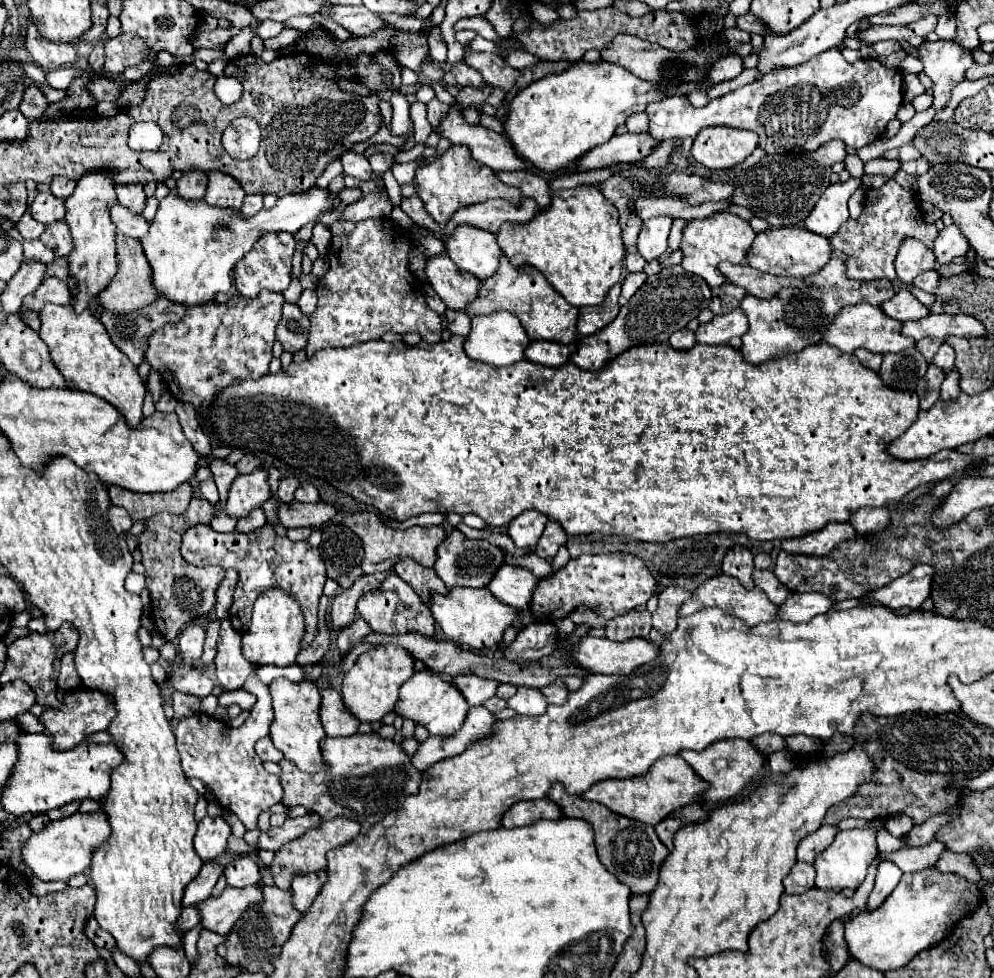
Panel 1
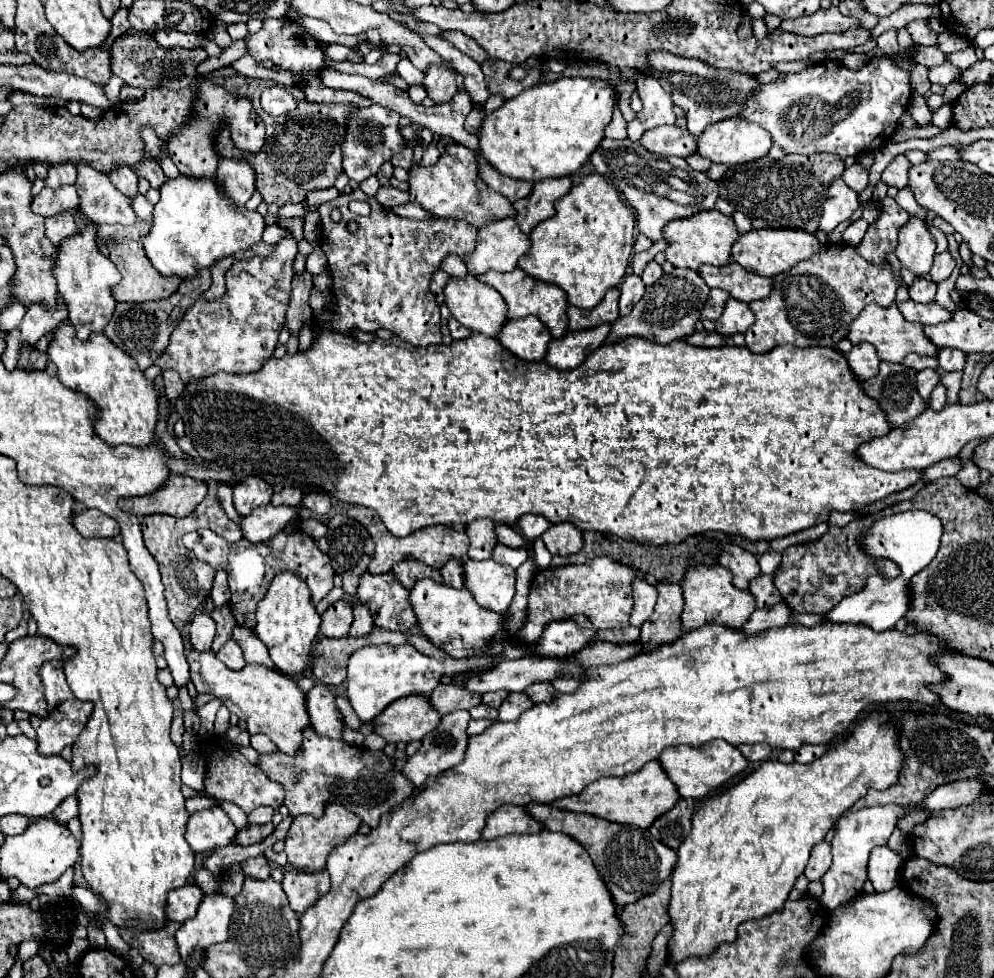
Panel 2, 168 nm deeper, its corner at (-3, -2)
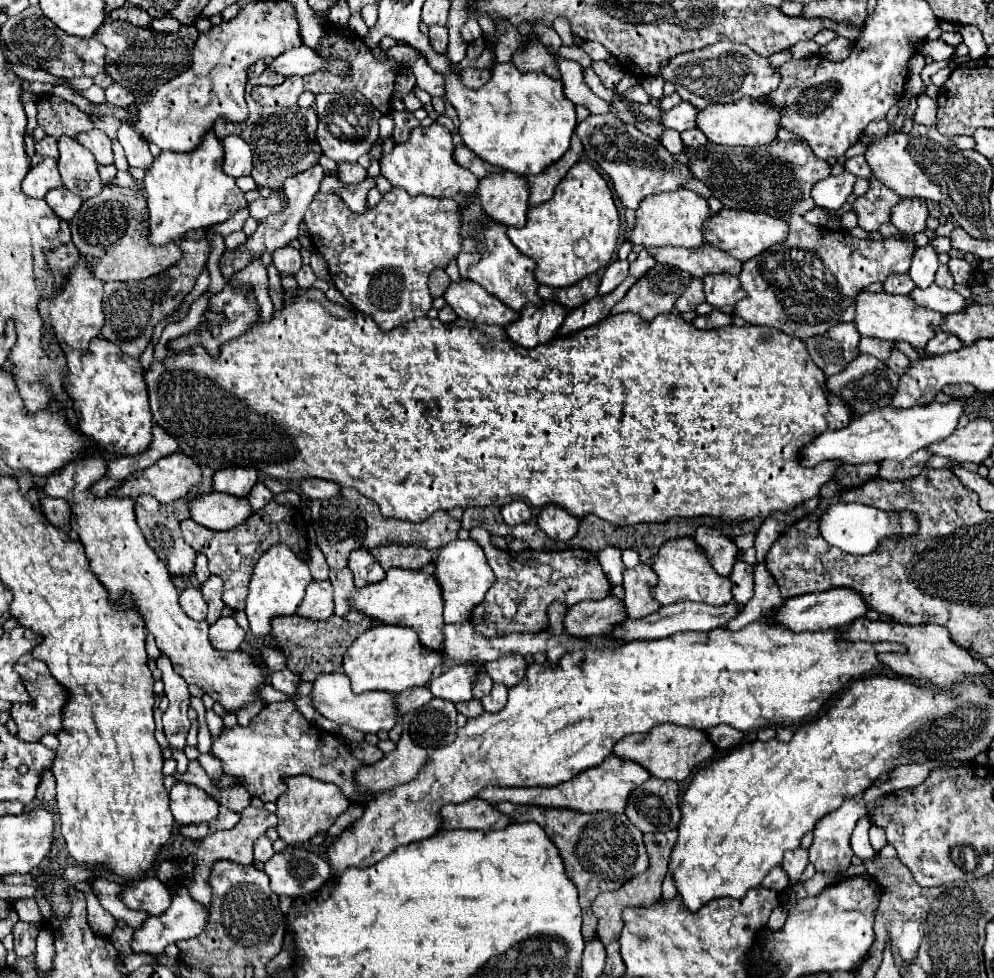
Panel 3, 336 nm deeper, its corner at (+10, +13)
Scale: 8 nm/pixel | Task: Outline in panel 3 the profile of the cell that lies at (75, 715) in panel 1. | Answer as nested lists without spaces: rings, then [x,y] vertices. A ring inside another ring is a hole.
[[[30,653],[22,655],[14,669],[22,677],[24,687],[30,693],[30,703],[16,703],[10,709],[10,715],[18,725],[18,737],[22,741],[40,741],[46,733],[58,733],[62,729],[62,707],[68,699],[66,689],[58,681],[54,681],[54,677],[48,673],[48,667],[42,661],[30,657]]]

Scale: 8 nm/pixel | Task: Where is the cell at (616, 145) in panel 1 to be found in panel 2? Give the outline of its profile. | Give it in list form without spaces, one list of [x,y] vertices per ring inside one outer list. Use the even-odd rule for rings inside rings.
[[[675,124],[651,128],[641,136],[639,142],[643,144],[643,148],[647,148],[649,152],[661,158],[667,158],[667,156],[687,158],[697,148],[697,140],[685,128],[679,128]]]

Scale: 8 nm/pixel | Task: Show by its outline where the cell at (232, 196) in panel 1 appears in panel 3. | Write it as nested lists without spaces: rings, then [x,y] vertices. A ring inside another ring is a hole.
[[[228,135],[222,139],[226,157],[224,157],[224,173],[238,179],[242,175],[250,175],[252,171],[252,149],[250,145],[238,137],[238,135]]]

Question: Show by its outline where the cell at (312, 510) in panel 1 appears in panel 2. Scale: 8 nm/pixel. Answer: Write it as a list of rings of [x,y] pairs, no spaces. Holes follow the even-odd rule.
[[[267,504],[245,516],[241,520],[241,530],[249,542],[265,542],[297,520],[301,520],[301,506]]]

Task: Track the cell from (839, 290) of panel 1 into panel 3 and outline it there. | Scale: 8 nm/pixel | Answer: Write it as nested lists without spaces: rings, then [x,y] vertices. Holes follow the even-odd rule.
[[[802,215],[788,217],[788,225],[790,239],[742,263],[738,279],[748,297],[736,303],[736,313],[752,325],[776,327],[798,339],[826,333],[866,285],[884,281],[890,273],[908,273],[916,249],[912,239],[858,239],[846,229],[842,233],[810,225]]]

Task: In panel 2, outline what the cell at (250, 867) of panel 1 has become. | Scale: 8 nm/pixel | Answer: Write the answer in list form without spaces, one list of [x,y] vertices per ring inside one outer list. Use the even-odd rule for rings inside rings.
[[[255,856],[255,858],[249,858],[249,860],[241,862],[241,872],[243,872],[245,878],[265,880],[265,878],[269,878],[271,866],[269,866],[269,862],[265,860],[265,856]]]

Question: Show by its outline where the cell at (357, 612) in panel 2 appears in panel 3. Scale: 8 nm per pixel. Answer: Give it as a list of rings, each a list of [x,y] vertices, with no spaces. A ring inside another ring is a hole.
[[[330,569],[328,579],[330,579],[332,587],[334,587],[334,605],[336,605],[334,613],[342,617],[342,615],[348,613],[348,609],[350,609],[348,595],[350,595],[350,591],[354,589],[352,573],[350,573],[350,569],[338,569],[338,571],[332,571],[332,569]]]

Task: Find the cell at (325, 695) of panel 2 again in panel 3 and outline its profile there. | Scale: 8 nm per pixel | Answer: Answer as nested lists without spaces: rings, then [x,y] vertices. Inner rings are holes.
[[[288,669],[272,671],[270,673],[270,685],[278,691],[284,691],[286,695],[296,695],[296,685],[300,683],[300,677],[296,673],[290,673]]]

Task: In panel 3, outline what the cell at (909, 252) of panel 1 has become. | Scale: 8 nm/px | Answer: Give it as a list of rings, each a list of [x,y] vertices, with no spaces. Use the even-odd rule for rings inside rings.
[[[908,197],[908,199],[902,199],[894,209],[892,209],[892,223],[908,233],[908,235],[914,235],[914,233],[922,233],[926,229],[926,217],[928,217],[928,205],[924,199],[918,199],[918,197]]]

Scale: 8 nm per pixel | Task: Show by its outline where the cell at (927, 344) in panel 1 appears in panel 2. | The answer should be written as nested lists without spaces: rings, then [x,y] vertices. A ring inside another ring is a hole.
[[[909,354],[909,356],[905,356],[903,364],[909,366],[909,368],[915,368],[915,370],[923,370],[923,368],[937,370],[939,368],[937,356],[917,356],[917,354]]]

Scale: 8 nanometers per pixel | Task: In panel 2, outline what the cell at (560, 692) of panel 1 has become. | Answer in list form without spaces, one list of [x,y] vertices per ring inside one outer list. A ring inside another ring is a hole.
[[[545,682],[531,684],[525,692],[529,694],[529,698],[531,698],[535,704],[541,704],[541,702],[549,704],[549,700],[553,700],[553,696],[555,696],[555,688],[553,688],[551,682],[547,682],[547,684],[545,684]]]

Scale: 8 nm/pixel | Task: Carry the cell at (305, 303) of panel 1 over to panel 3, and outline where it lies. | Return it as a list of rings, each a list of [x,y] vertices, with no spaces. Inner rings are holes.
[[[304,265],[304,267],[300,267],[300,271],[294,275],[294,279],[298,281],[298,287],[308,289],[308,287],[312,287],[312,285],[314,285],[316,275],[314,275],[314,271],[312,271],[312,267],[310,267],[310,265]]]

